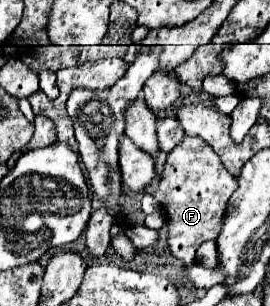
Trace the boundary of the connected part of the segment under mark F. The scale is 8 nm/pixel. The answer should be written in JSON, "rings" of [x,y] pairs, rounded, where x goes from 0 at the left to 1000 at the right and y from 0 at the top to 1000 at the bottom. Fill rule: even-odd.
{"rings":[[[689,444],[622,510],[600,588],[570,647],[600,667],[630,739],[622,804],[630,824],[681,863],[726,850],[726,810],[763,784],[800,784],[837,660],[881,614],[881,588],[837,562],[807,503],[733,444]]]}

